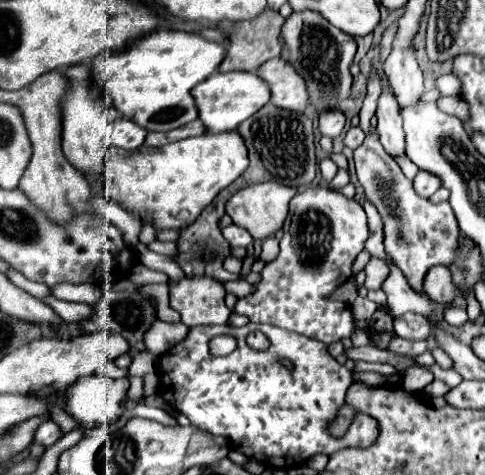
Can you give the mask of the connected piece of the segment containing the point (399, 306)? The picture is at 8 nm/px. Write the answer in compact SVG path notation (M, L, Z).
M390 267L390 275L382 283L382 291L388 297L388 309L392 317L402 317L404 313L418 313L442 321L444 309L450 307L450 305L436 305L436 301L432 301L430 297L416 293L398 267Z

